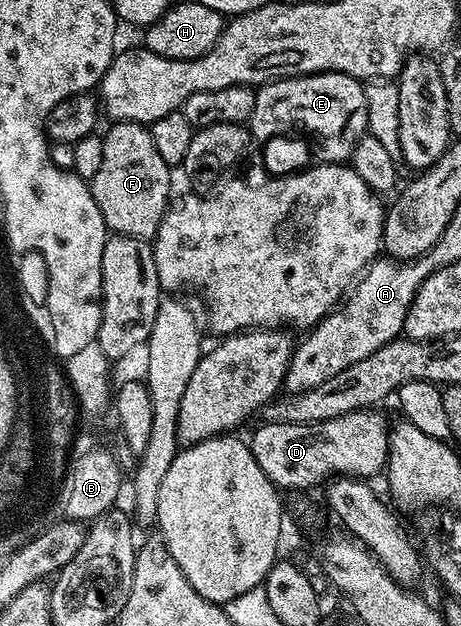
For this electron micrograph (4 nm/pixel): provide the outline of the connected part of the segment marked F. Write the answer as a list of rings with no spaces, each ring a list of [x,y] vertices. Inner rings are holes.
[[[113,122],[110,127],[109,131],[104,131],[103,161],[99,172],[95,172],[95,176],[89,182],[89,190],[95,196],[95,204],[99,204],[99,212],[103,212],[106,231],[151,240],[157,235],[165,211],[171,205],[171,197],[169,198],[171,168],[155,149],[155,140],[151,140],[148,125],[139,122]]]

